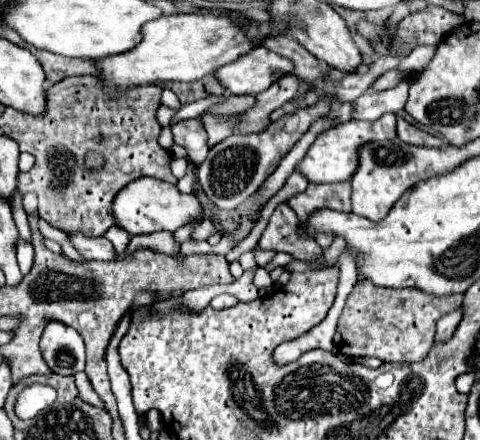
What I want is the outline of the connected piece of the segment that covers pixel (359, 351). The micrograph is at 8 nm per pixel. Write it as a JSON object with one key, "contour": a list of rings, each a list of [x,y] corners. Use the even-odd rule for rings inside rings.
{"contour":[[[357,283],[349,293],[335,333],[335,345],[349,345],[347,357],[379,357],[391,363],[423,361],[435,337],[435,323],[441,315],[459,309],[463,295],[427,295],[419,289],[379,289],[371,283]]]}

